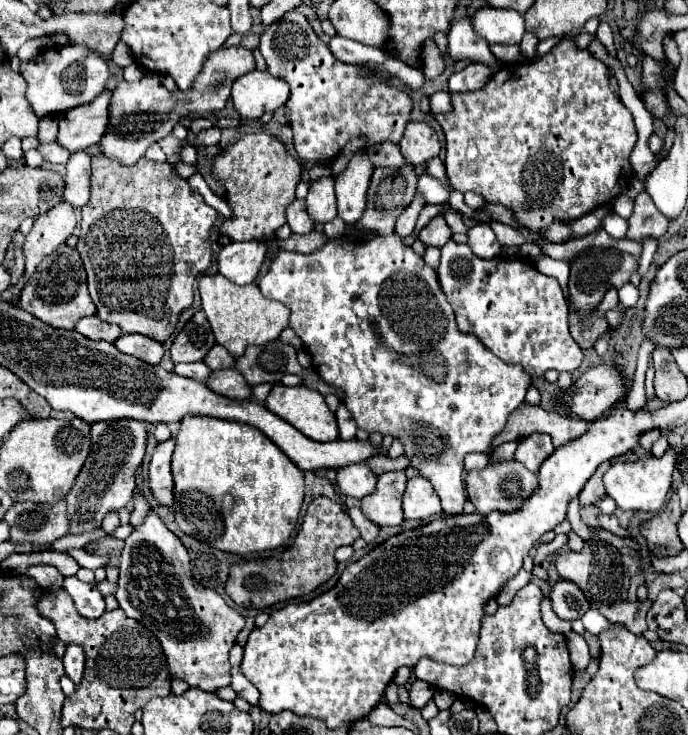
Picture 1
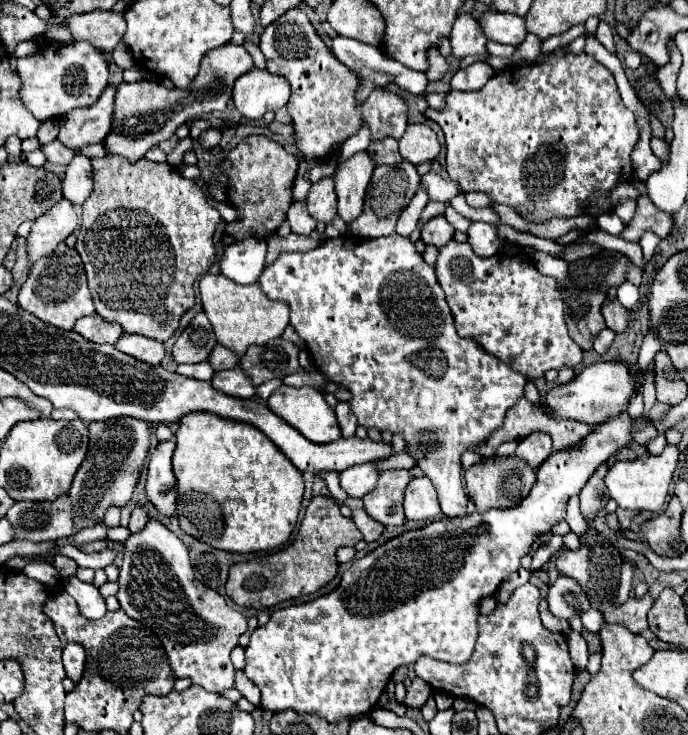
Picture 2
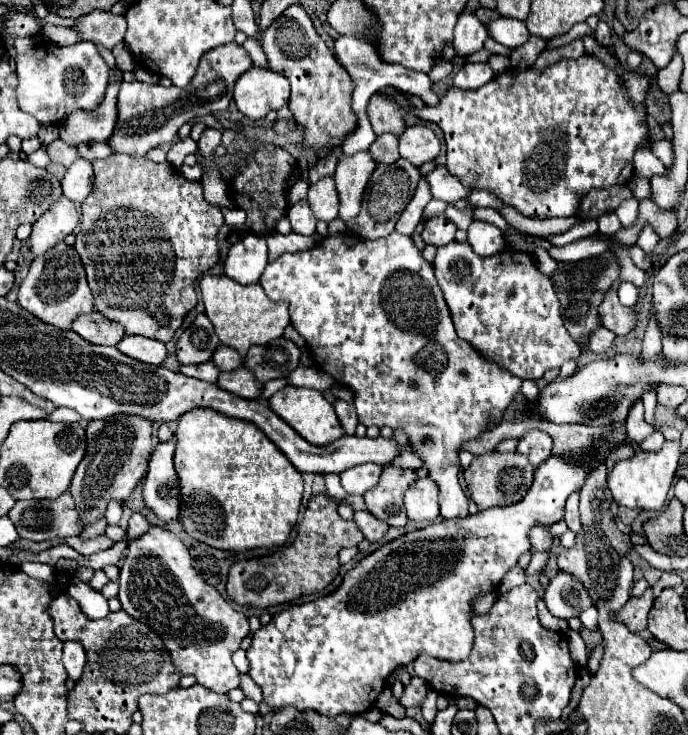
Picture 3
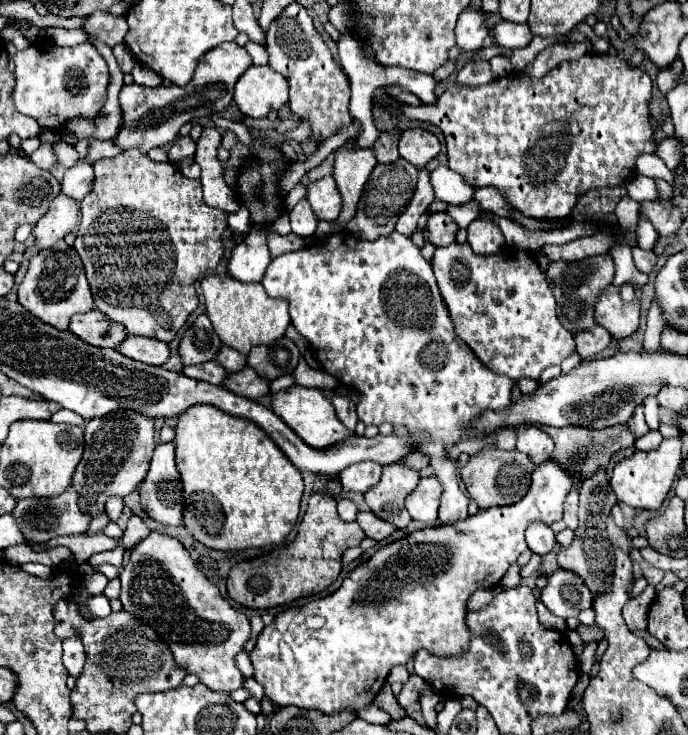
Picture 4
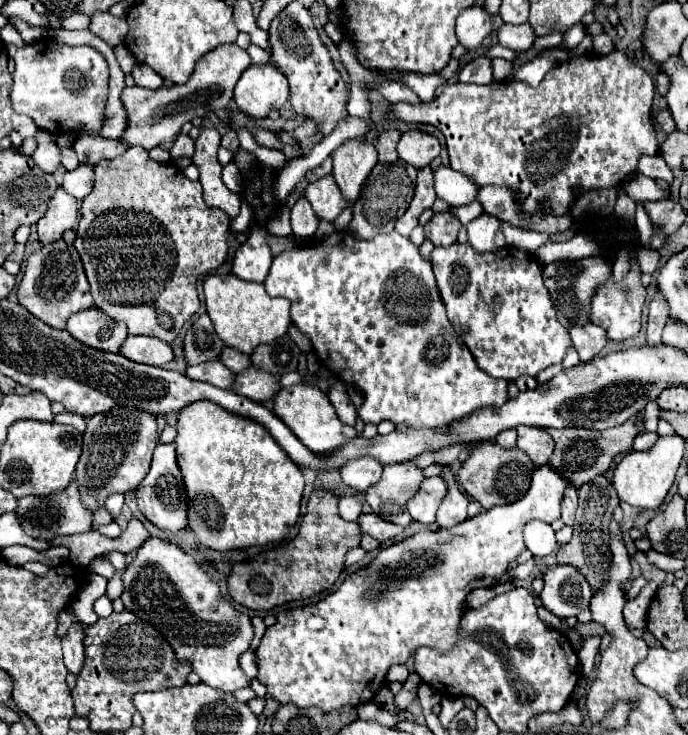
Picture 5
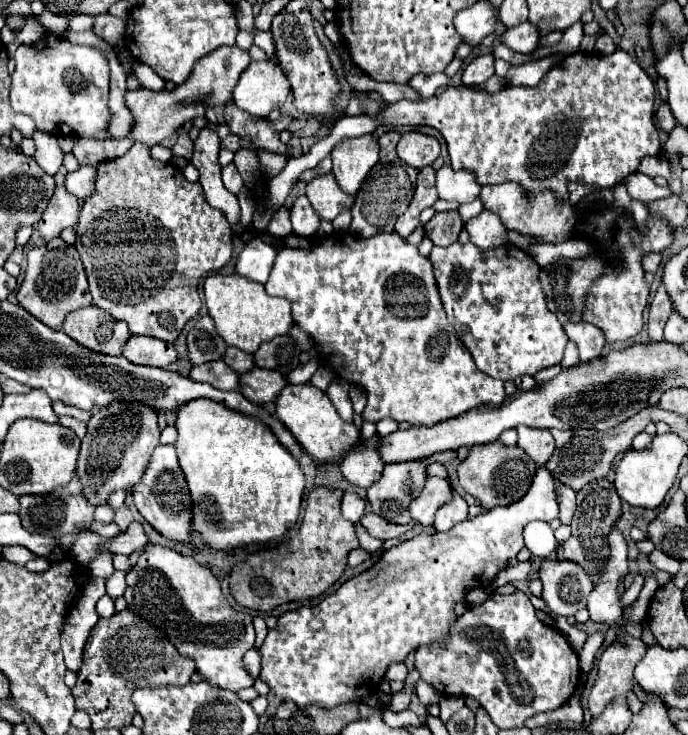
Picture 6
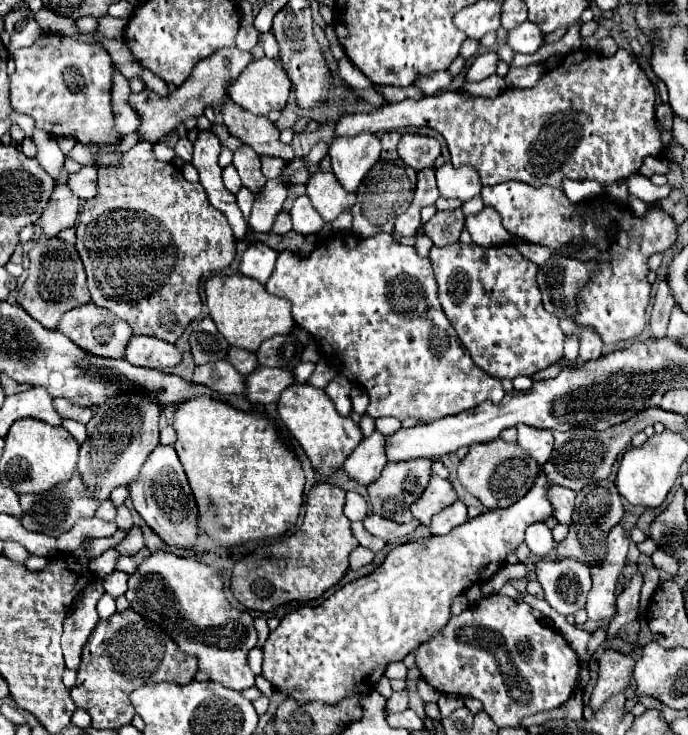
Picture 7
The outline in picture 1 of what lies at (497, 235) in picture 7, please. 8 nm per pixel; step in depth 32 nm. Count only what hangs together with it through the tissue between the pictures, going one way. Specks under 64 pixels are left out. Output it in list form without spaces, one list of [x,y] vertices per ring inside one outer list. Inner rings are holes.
[[[478,224],[468,230],[468,246],[478,258],[490,260],[502,252],[502,246],[496,240],[496,234],[488,224]]]

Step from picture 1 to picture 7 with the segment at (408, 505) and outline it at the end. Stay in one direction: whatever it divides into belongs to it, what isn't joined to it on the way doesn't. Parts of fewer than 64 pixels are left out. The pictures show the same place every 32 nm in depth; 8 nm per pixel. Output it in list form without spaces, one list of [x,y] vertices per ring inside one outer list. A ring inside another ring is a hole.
[[[432,476],[426,490],[422,492],[422,496],[412,504],[412,516],[424,524],[424,526],[430,526],[432,518],[436,512],[440,512],[442,508],[446,508],[448,504],[452,504],[456,500],[456,492],[450,484],[450,480],[444,480],[444,478],[438,478],[438,476]]]

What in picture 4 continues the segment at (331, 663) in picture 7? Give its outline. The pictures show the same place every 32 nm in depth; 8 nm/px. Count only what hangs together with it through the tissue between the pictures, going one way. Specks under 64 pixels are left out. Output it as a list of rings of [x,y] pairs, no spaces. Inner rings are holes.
[[[548,460],[544,464],[540,464],[534,474],[532,474],[532,486],[528,490],[528,494],[512,504],[512,506],[496,506],[496,508],[488,508],[488,510],[480,510],[476,516],[468,516],[466,520],[458,520],[454,524],[440,524],[440,526],[430,526],[430,528],[424,528],[424,530],[418,530],[418,532],[412,532],[392,544],[386,544],[382,546],[372,558],[364,560],[362,564],[358,564],[354,570],[348,572],[348,576],[344,578],[342,586],[330,594],[330,596],[324,596],[320,600],[314,600],[314,602],[308,602],[304,606],[298,606],[298,608],[288,608],[280,614],[276,614],[274,622],[270,626],[264,626],[264,630],[258,634],[256,638],[256,646],[254,650],[250,652],[250,660],[252,660],[252,668],[254,668],[254,680],[258,684],[262,684],[264,688],[264,696],[278,708],[282,706],[298,706],[298,708],[304,708],[304,710],[320,710],[322,714],[334,714],[334,712],[342,712],[342,710],[360,710],[360,708],[366,708],[368,704],[374,702],[376,694],[382,690],[390,670],[396,666],[396,664],[406,664],[408,660],[412,660],[416,656],[418,650],[428,650],[430,654],[434,656],[450,656],[450,658],[460,658],[466,650],[468,650],[468,644],[470,644],[470,628],[466,624],[466,614],[468,614],[468,598],[476,592],[476,590],[488,590],[488,588],[494,588],[496,584],[500,584],[502,576],[506,574],[506,570],[516,562],[516,558],[528,548],[526,544],[526,528],[532,524],[532,522],[544,522],[544,524],[552,524],[552,522],[558,522],[562,520],[562,506],[564,506],[564,500],[566,496],[572,492],[572,490],[578,490],[582,484],[582,480],[578,476],[574,476],[574,472],[570,472],[568,468],[564,468],[562,464],[558,464],[556,460]],[[446,526],[446,542],[430,542],[430,540],[436,540],[436,536],[442,534],[442,528]]]

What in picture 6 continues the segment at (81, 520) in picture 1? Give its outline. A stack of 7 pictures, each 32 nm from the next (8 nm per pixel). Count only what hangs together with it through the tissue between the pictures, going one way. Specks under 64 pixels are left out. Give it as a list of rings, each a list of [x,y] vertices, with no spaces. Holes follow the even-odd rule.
[[[110,404],[88,420],[88,430],[82,440],[76,476],[82,484],[82,494],[92,506],[106,504],[108,496],[116,490],[132,490],[150,462],[152,450],[160,444],[160,430],[156,412],[142,404]]]

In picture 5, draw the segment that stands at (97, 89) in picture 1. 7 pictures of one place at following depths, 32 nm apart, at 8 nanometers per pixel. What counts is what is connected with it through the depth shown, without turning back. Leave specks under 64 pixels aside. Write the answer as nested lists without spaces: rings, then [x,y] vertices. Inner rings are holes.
[[[46,38],[14,54],[14,88],[12,106],[16,112],[34,118],[40,130],[52,134],[72,132],[84,126],[90,134],[98,134],[104,120],[104,106],[108,98],[108,64],[92,46],[56,46]]]

